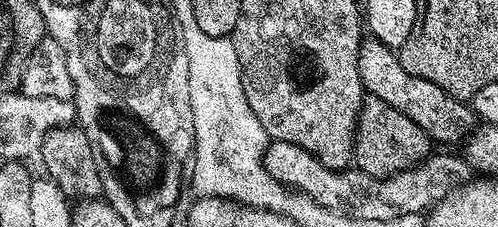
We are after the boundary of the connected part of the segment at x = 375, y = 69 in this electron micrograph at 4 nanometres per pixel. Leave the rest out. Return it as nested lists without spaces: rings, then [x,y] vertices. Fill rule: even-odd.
[[[368,36],[361,41],[358,72],[365,91],[371,97],[386,100],[390,108],[398,108],[398,112],[414,120],[433,143],[463,143],[477,125],[478,118],[471,105],[459,98],[451,98],[445,90],[438,88],[438,84],[430,84],[430,80],[410,76],[406,68],[402,68],[399,53],[376,38]]]

